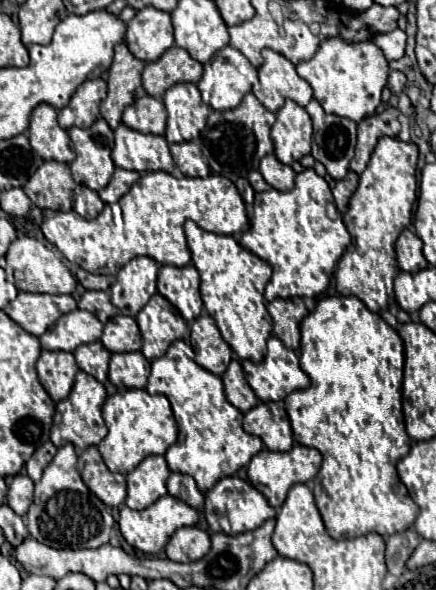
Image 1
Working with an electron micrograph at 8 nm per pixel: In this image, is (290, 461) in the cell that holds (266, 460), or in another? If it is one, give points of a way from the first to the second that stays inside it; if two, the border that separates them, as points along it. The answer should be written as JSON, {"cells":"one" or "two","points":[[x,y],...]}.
{"cells":"one","points":[[278,462]]}

